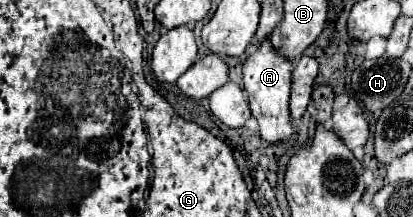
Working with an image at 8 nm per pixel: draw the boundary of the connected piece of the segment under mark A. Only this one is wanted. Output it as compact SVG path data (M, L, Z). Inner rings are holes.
M265 38L257 52L251 54L243 62L243 80L245 80L245 92L249 98L249 106L253 110L253 116L259 122L259 132L265 142L279 142L283 138L289 138L293 134L291 122L289 122L289 92L291 92L291 60L283 54L277 54L271 40Z

